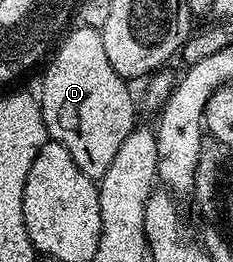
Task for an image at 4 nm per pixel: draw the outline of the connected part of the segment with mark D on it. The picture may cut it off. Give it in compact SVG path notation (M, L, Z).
M79 24L76 27L67 39L64 37L58 43L59 51L55 50L50 55L51 63L43 74L43 87L37 90L37 97L39 106L43 109L43 123L48 139L69 148L69 156L73 156L77 168L81 168L85 176L98 180L105 176L105 172L109 172L109 166L113 164L121 144L125 144L132 130L136 129L135 102L131 99L130 88L127 87L130 85L115 71L113 64L109 64L109 56L105 56L102 33L91 26Z

